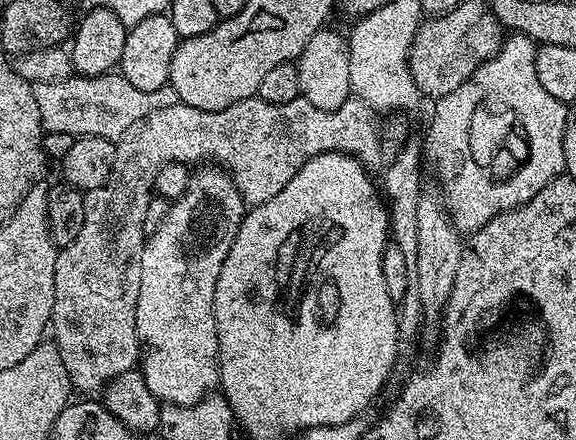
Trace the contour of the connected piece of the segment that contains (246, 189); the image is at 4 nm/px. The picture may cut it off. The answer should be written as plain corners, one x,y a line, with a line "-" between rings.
255,97
240,101
223,111
205,111
204,109
196,109
195,107
189,107
178,102
170,108
156,109
142,120
136,121
114,143
114,160
112,161
112,169
110,170
108,181
104,185
100,185
100,189
92,189
85,192
84,226
81,227
80,233
76,233
76,241
72,241
67,247
59,250
58,260
56,261
56,293
54,294
54,308
50,314
50,327
52,328
52,335
54,331
52,342
57,347
60,357
64,361
64,369
68,373
71,384
77,390
79,387
82,391
97,391
98,393
108,383
112,382
113,379
120,377
126,371
135,370
136,364
139,362
140,352
138,350
138,334
136,333
136,301
140,297
140,265
138,262
142,259
142,248
148,238
144,229
144,213
148,213
148,205
155,194
154,182
156,181
156,173
160,168
169,163
198,165
203,161
209,161
211,164
225,169
234,178
236,189
242,194
243,203
247,205
263,203
268,201
268,197
276,197
276,193
280,193
280,189
284,189
284,185
288,185
288,181
292,181
292,177
296,177
299,169
312,157
323,155
329,151
338,151
342,155
351,155
353,159
357,159
359,163
370,169
374,169
378,162
381,164
383,162
382,135
378,132
378,119
374,115
377,115
375,108
371,107
369,103
364,103
361,99
353,97
344,105
340,105
340,109
328,109
327,111
316,109
316,105
312,105
301,97
288,101
284,105
272,105
268,101

